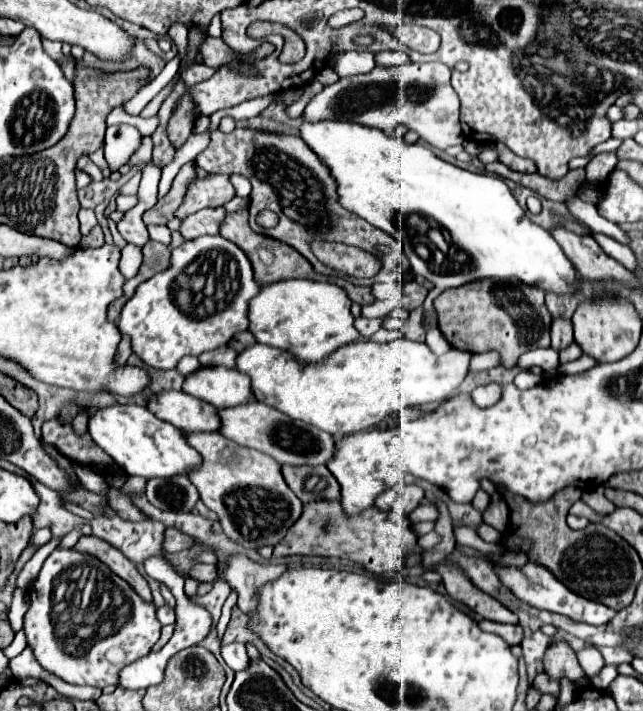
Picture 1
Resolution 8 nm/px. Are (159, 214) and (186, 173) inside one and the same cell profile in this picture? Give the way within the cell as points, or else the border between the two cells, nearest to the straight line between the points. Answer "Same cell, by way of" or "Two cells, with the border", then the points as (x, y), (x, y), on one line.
Same cell, by way of (177, 196)

